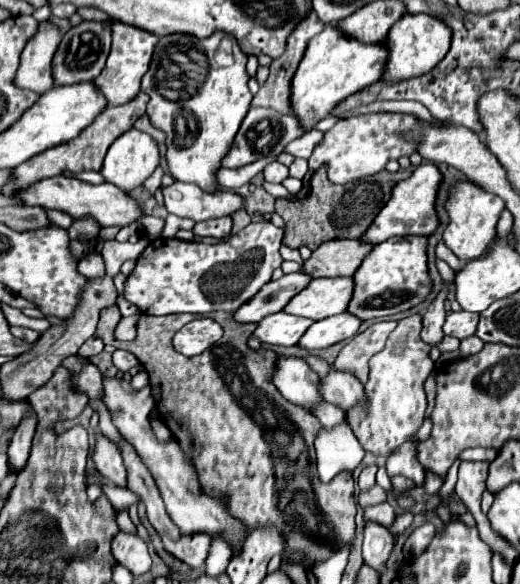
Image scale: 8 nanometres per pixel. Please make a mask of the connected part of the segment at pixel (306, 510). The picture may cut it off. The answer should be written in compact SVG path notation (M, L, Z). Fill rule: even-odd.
M117 305L105 307L101 311L95 337L99 337L105 345L113 345L117 349L125 349L133 353L141 361L141 365L149 373L149 385L153 389L159 417L171 429L173 437L179 441L181 449L195 465L199 483L207 495L215 495L215 497L227 495L229 515L233 515L241 523L247 523L249 529L275 525L285 539L283 555L299 553L305 559L309 559L313 565L325 561L337 547L351 543L355 535L355 511L357 511L353 499L353 491L355 491L353 477L351 473L343 473L337 475L333 483L321 483L319 477L315 475L313 441L321 423L303 407L283 399L279 391L275 391L275 387L267 383L267 375L271 375L271 367L277 353L269 347L259 347L255 351L247 345L247 339L257 329L257 323L245 323L245 325L237 323L231 311L215 311L205 315L175 313L175 315L161 315L161 317L141 315L137 323L137 339L131 341L129 345L129 343L119 343L111 335L119 319L121 313ZM200 317L217 319L225 333L219 345L213 345L201 355L189 359L173 349L171 339L175 331L183 327L183 323L189 323Z

